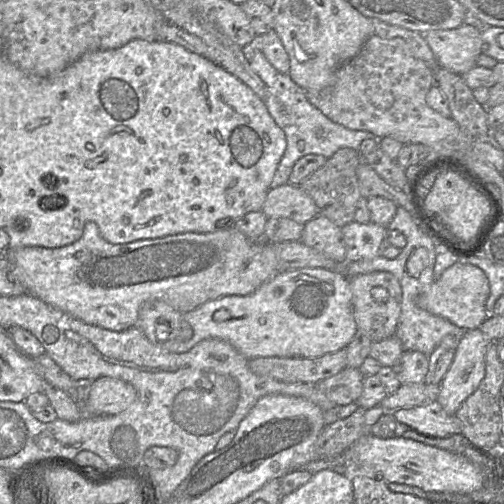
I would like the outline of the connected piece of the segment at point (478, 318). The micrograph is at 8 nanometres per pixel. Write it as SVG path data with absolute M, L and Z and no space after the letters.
M458 261L447 268L442 275L421 292L416 304L430 314L442 317L455 326L468 331L478 329L489 317L486 302L490 295L489 281L485 273L472 264Z

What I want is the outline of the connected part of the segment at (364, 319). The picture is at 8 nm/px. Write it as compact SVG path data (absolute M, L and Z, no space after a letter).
M370 272L351 278L350 289L357 330L364 332L372 343L393 336L401 314L402 290L398 279L390 272Z

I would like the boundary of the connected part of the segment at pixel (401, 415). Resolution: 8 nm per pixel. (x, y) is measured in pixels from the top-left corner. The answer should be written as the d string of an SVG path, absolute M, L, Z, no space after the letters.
M437 401L426 406L401 408L395 410L392 415L400 423L427 437L461 434L461 425L455 415L447 414Z

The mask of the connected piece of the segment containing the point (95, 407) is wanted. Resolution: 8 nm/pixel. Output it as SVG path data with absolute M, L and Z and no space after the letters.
M113 377L93 381L83 407L84 415L116 415L125 411L137 398L136 389L128 382Z

